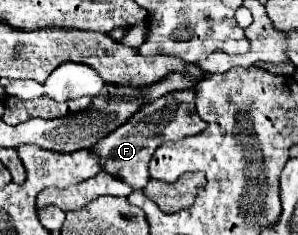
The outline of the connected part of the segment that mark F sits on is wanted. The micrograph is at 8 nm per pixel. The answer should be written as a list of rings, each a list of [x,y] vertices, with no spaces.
[[[178,90],[150,102],[146,108],[136,112],[124,126],[102,138],[92,150],[104,172],[110,172],[110,176],[126,182],[132,190],[142,190],[150,180],[148,164],[154,150],[164,142],[178,142],[186,136],[200,134],[204,128],[206,122],[200,120],[198,112],[194,112],[194,92]]]

